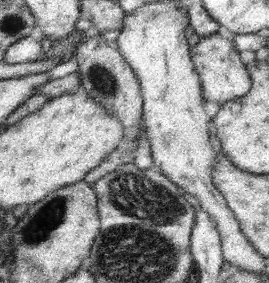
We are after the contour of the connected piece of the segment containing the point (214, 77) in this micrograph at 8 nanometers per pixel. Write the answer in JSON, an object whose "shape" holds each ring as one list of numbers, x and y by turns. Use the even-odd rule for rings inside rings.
{"shape":[[215,33,211,37,200,37,199,42,191,46,191,58,195,62,197,71,203,80,203,96,207,101,213,101,220,106,245,97,253,86,250,71,239,55,238,47,231,39]]}

